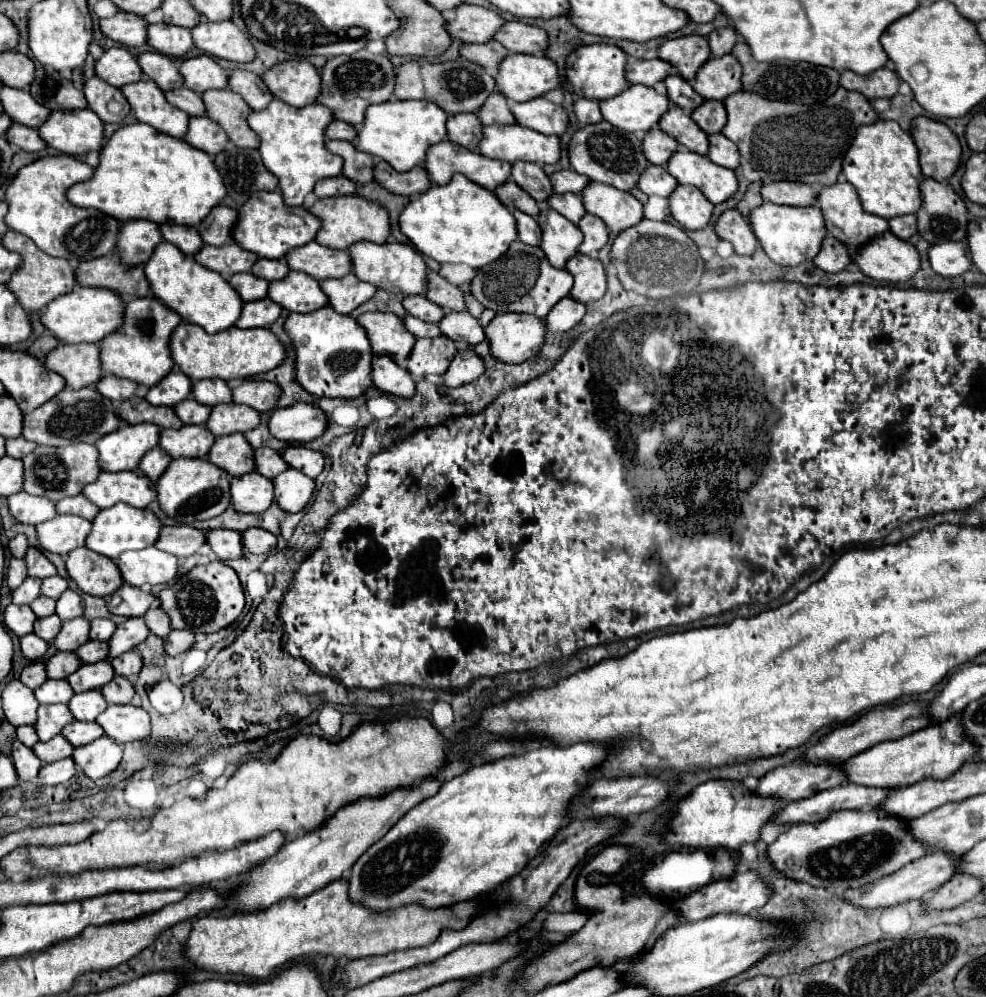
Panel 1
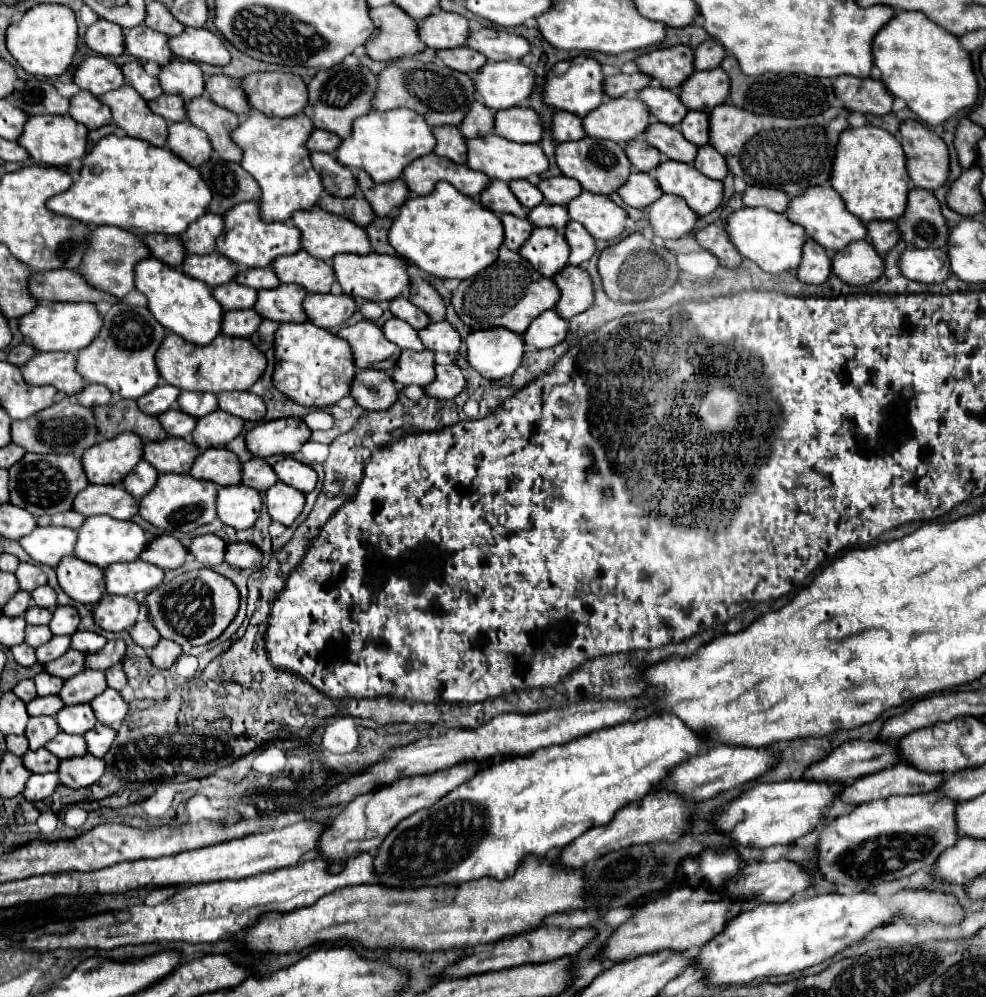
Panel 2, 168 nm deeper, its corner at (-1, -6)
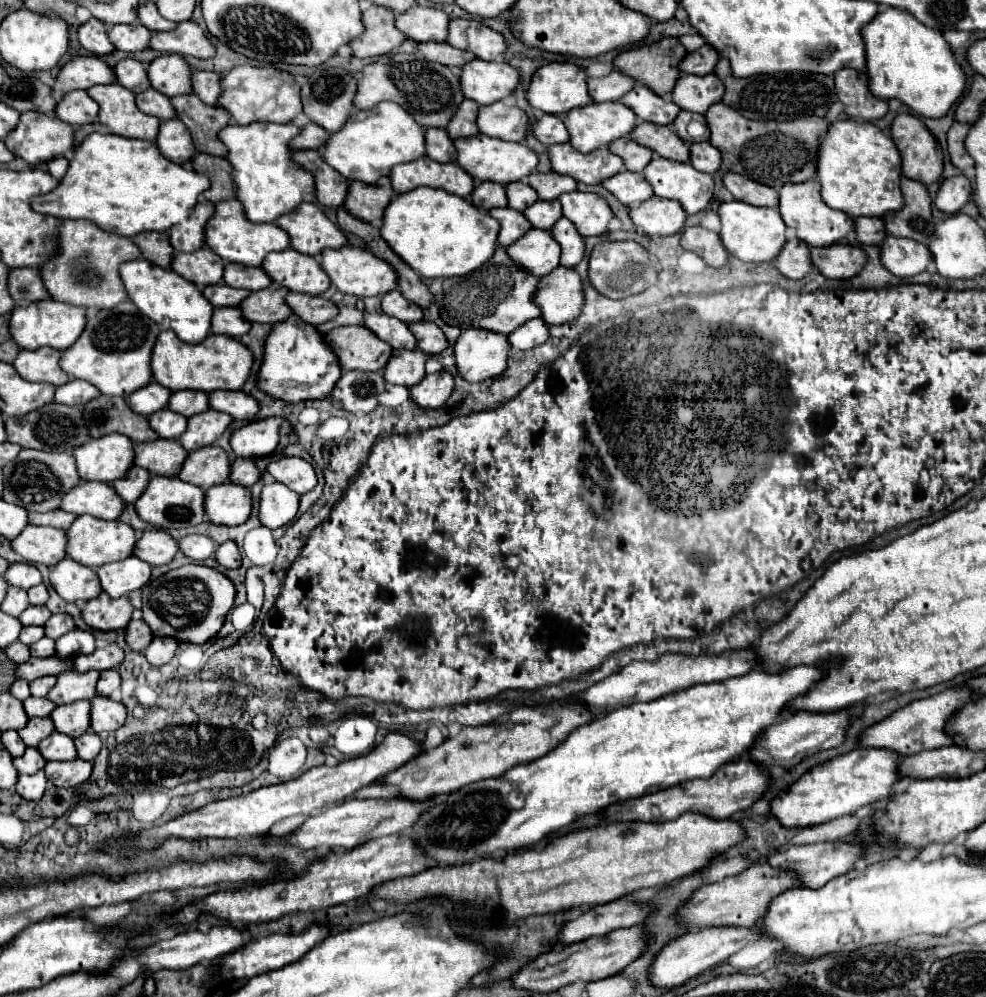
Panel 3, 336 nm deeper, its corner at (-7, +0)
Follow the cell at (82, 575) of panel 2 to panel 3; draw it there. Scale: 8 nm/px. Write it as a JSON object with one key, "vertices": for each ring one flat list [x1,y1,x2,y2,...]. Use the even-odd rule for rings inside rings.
{"vertices":[[70,558,60,560,50,570,50,582,60,598,74,604,84,604,102,592,96,572]]}

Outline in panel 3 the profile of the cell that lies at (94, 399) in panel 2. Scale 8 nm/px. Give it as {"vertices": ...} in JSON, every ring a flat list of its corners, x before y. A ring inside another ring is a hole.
{"vertices":[[70,380,64,386,56,388,54,402,70,404,70,406,84,406,94,396,100,396,100,392,92,384,88,384,84,380]]}

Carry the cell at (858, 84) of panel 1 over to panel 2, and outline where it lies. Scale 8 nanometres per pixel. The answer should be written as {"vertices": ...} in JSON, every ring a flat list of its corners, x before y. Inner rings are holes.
{"vertices":[[838,76,834,80,834,94,844,102,848,110,864,114,888,114,892,110,892,94,886,90,882,80]]}

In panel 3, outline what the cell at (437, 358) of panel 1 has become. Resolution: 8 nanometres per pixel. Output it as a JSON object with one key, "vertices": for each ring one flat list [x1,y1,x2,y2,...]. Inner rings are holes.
{"vertices":[[392,350,388,364,384,366,384,380,398,386,414,386,426,376,426,354,420,350]]}

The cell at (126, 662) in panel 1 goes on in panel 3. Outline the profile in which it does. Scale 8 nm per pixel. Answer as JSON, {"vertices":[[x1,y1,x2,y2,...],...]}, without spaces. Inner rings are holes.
{"vertices":[[106,670,100,674,98,684,96,684,96,696,112,696,114,692,120,690,120,674,118,670]]}

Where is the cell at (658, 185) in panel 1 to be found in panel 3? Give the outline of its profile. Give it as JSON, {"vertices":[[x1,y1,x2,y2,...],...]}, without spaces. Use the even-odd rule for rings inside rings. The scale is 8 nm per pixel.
{"vertices":[[622,170,616,176,600,182,608,192,612,192,624,206,636,206,652,196,650,184,638,172]]}

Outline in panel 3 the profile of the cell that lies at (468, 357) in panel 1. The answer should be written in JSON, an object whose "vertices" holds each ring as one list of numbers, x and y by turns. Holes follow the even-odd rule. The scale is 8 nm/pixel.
{"vertices":[[436,372,422,378,410,388,410,400,418,408,440,408,452,394,454,378,448,372]]}

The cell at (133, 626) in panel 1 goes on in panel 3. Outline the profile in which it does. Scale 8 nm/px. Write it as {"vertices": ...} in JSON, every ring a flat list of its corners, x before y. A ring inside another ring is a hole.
{"vertices":[[108,644,108,646,100,646,96,648,92,654,80,654,72,660,74,670,78,672,88,672,88,670,110,670,116,668,120,662,124,660,124,650,116,644]]}

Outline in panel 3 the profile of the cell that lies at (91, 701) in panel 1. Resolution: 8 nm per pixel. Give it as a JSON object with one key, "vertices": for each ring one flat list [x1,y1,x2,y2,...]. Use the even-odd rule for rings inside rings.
{"vertices":[[78,700,74,704,64,704,56,706,54,712,50,714,54,722,54,730,60,734,70,736,72,740,88,732,90,728,90,702]]}

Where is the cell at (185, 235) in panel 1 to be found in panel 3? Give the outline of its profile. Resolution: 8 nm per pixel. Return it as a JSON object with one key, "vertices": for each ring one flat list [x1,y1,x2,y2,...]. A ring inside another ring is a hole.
{"vertices":[[142,232,132,240,140,248,144,260,160,268,170,268,170,258,174,254,174,248,170,246,168,236,164,232]]}

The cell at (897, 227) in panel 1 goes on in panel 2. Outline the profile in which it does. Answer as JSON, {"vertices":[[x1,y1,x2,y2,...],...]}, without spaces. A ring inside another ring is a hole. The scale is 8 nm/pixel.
{"vertices":[[868,222,866,228,870,242,882,256,900,242,900,230,896,230,896,222]]}

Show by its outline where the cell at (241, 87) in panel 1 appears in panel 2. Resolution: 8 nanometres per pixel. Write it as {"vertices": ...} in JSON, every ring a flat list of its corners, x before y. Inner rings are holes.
{"vertices":[[210,76,206,80,206,92,210,94,210,98,218,104,218,106,224,106,232,112,236,112,238,116,240,114,250,114,252,112,252,106,242,90,242,84,240,80,234,80,230,76]]}

